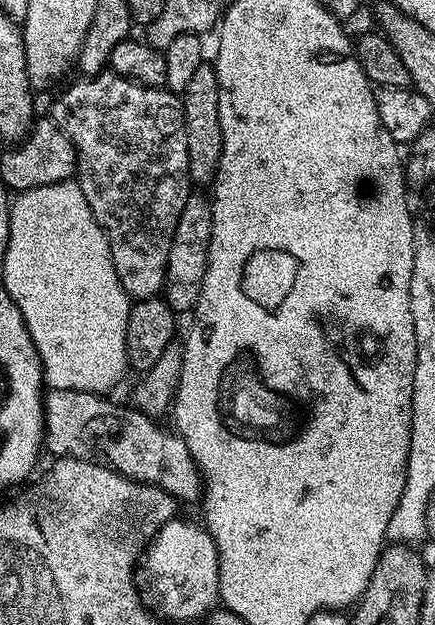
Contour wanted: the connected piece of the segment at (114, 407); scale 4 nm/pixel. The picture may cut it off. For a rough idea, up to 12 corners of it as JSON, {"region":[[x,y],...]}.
{"region":[[50,389],[44,447],[176,501],[203,494],[181,434],[105,394]]}

